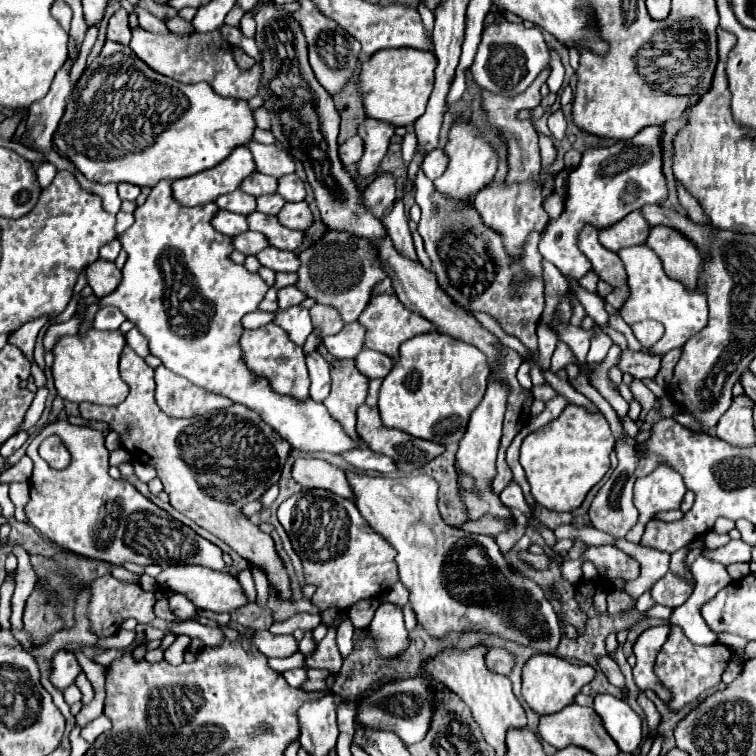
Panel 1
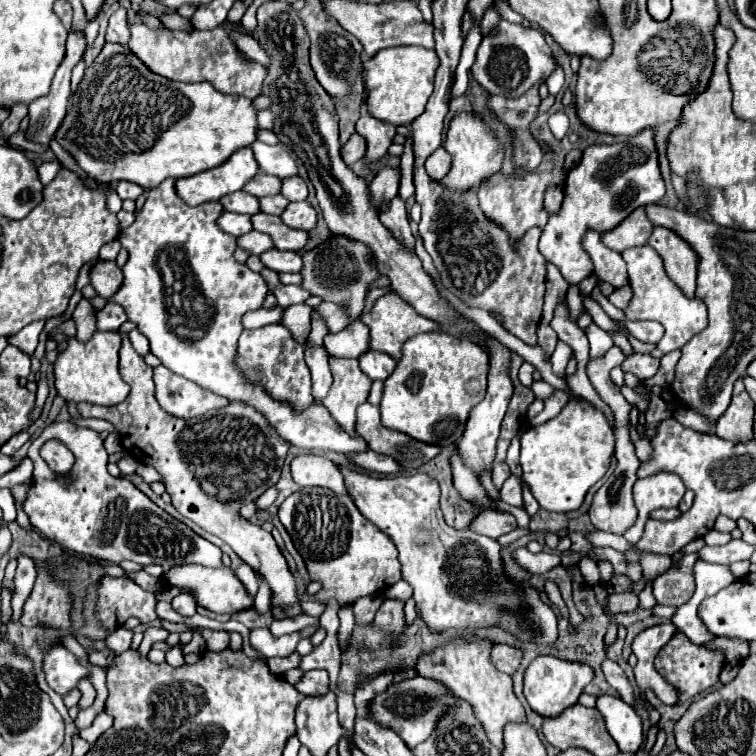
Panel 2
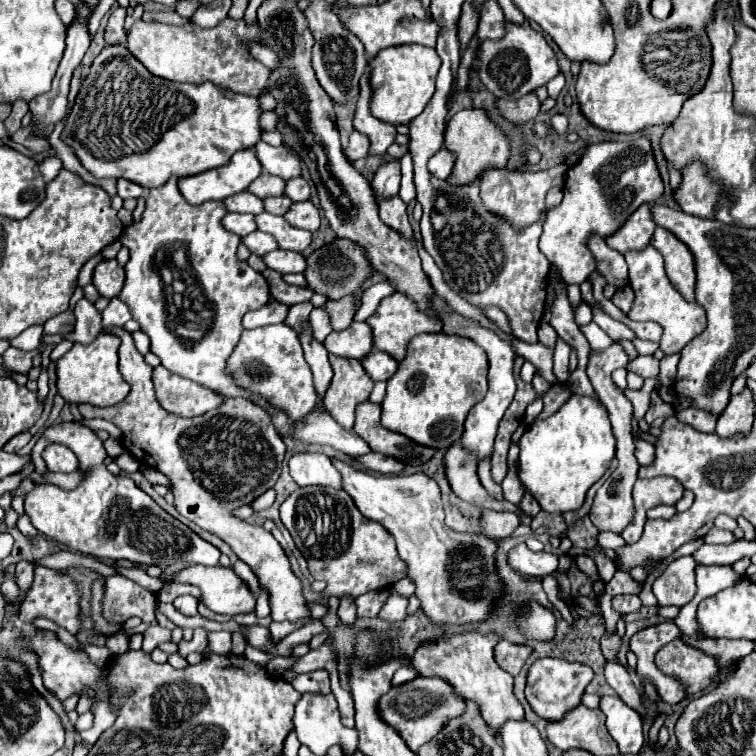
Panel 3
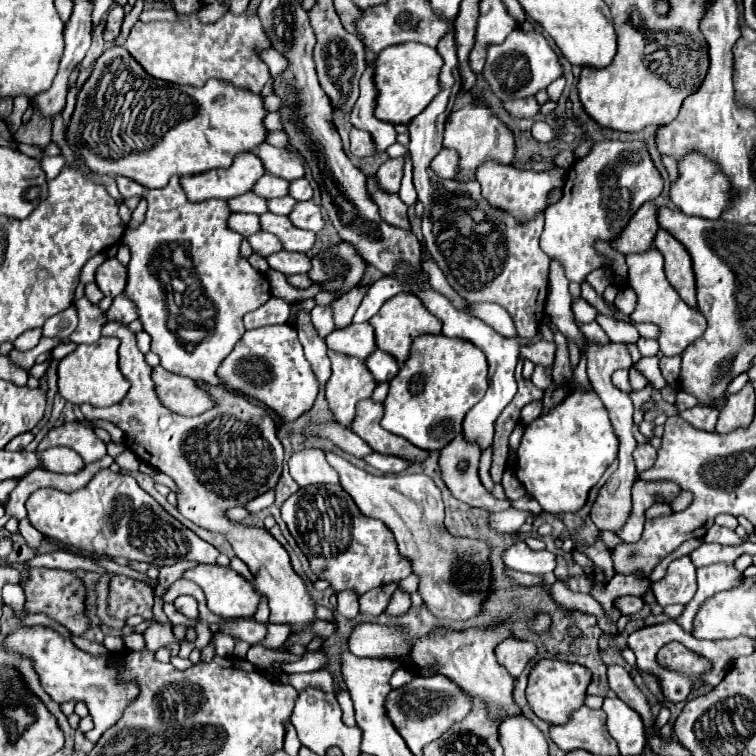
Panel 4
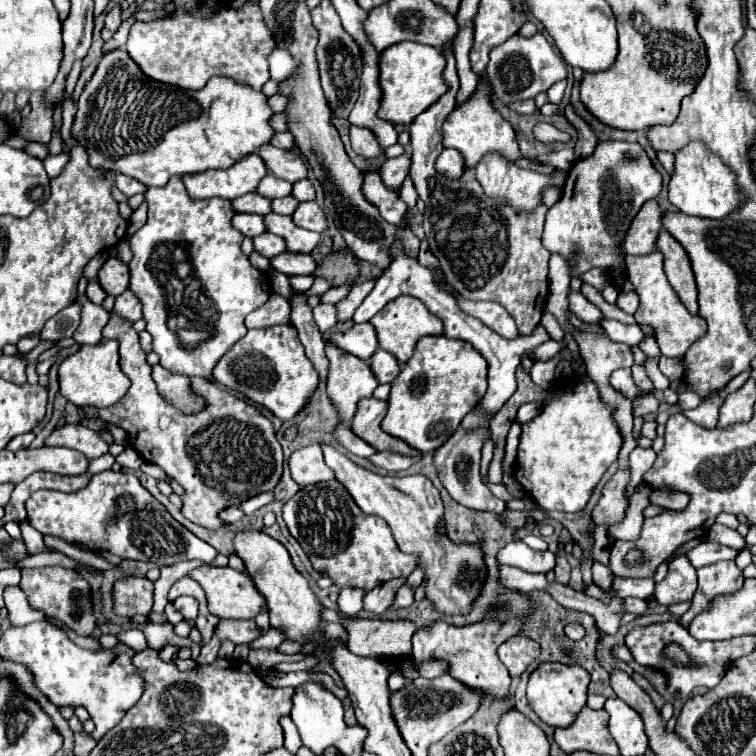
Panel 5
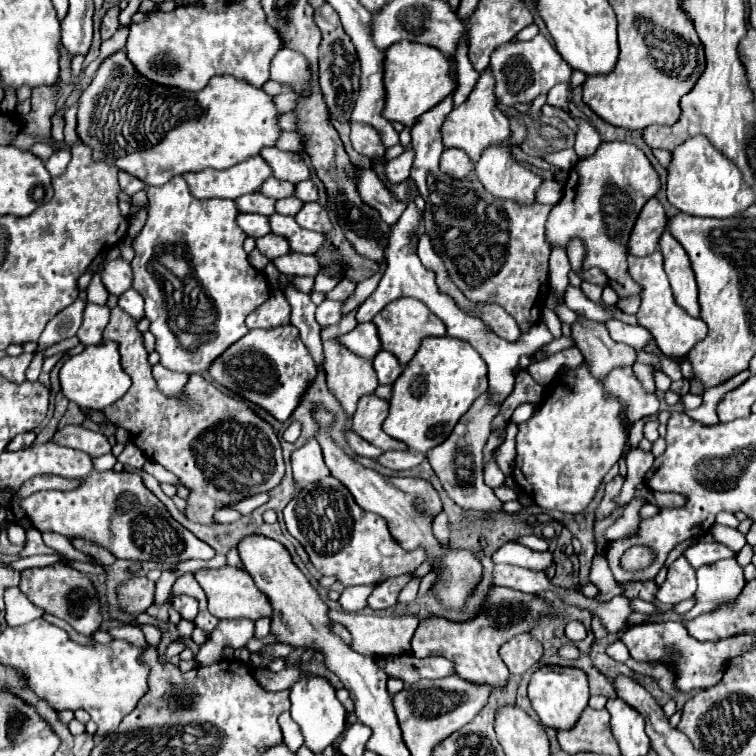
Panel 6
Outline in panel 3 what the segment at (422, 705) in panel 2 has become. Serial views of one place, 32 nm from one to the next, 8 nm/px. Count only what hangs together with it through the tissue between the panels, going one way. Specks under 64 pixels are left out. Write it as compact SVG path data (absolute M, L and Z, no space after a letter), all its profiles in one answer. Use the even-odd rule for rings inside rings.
M416 676L412 682L390 688L390 692L380 700L382 718L404 738L404 742L412 752L418 752L422 744L432 740L440 732L440 728L448 724L448 720L462 716L464 708L466 700L460 698L460 694L446 680L440 680L438 676L434 678Z

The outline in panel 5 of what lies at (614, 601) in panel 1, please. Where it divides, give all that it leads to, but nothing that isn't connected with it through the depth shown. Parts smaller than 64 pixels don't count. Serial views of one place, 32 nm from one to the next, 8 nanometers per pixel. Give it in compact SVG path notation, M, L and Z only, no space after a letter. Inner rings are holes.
M627 597L624 599L624 608L627 613L642 615L648 607L649 604L645 600L634 597Z

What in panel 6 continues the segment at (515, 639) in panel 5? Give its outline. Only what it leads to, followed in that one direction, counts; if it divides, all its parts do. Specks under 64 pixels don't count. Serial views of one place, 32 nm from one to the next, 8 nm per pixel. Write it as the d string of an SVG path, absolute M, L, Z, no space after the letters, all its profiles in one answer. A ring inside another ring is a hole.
M520 634L500 648L500 656L512 674L524 674L542 658L542 644L532 634Z

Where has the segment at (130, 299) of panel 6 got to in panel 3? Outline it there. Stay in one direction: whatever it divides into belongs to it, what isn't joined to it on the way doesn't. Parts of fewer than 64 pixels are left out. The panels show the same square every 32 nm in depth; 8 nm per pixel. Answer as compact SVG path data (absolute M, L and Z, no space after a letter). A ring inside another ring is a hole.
M114 298L108 308L102 312L102 326L124 326L128 320L132 320L132 312L128 306L122 304L120 298Z

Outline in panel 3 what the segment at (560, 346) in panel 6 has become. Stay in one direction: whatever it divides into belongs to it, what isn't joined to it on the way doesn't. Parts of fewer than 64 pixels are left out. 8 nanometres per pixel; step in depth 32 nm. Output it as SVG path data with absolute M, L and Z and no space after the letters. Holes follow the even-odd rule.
M518 342L516 348L518 348L516 352L518 352L524 360L532 362L532 364L542 372L542 376L544 376L546 380L550 380L552 384L556 384L556 378L554 378L554 374L552 374L552 354L554 354L554 348L542 344L542 342L536 342L536 344Z

